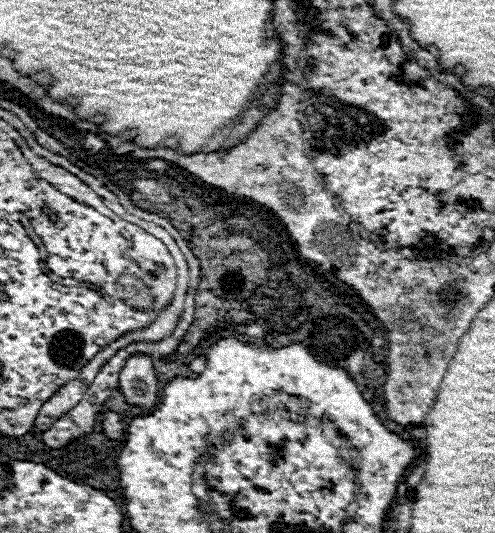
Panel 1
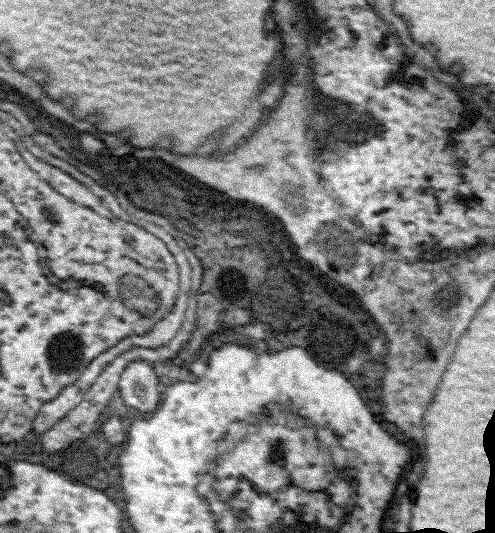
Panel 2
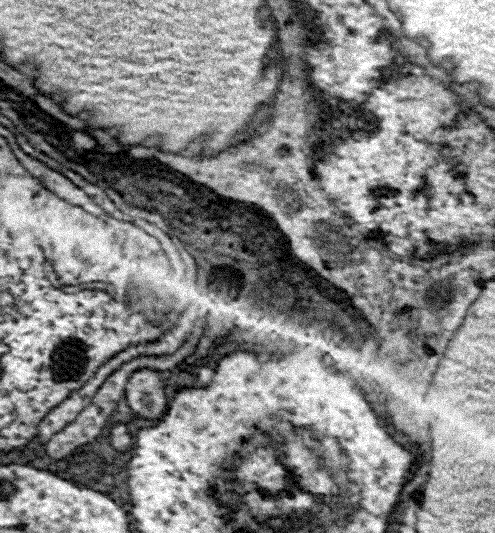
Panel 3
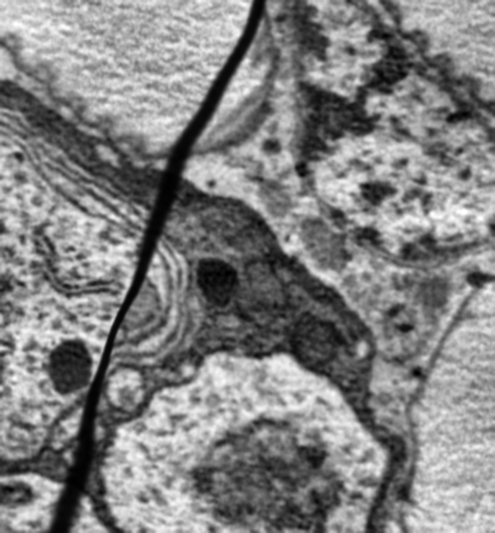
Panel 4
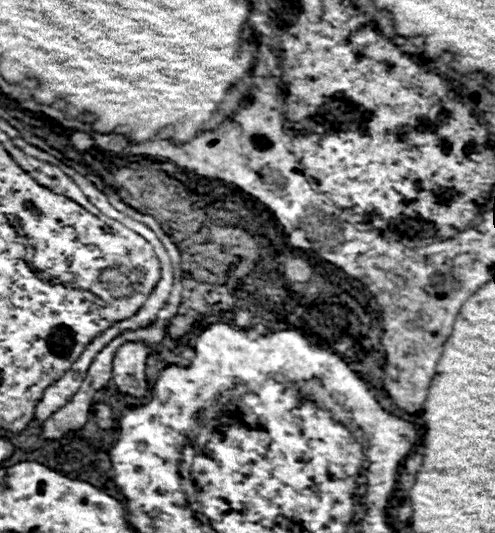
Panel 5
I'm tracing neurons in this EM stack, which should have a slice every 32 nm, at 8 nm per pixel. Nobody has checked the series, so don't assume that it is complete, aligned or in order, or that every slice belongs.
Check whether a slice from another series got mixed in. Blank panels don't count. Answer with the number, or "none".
none

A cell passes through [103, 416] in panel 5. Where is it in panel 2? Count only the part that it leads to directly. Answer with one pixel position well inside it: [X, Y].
[113, 430]

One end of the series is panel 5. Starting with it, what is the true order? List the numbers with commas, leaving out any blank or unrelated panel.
5, 1, 2, 3, 4

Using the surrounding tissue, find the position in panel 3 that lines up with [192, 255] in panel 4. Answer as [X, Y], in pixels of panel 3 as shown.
[204, 260]

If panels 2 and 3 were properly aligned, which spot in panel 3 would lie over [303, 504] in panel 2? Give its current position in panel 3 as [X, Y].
[309, 507]

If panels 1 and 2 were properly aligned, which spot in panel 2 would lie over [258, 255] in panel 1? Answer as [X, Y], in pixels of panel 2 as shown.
[258, 255]

